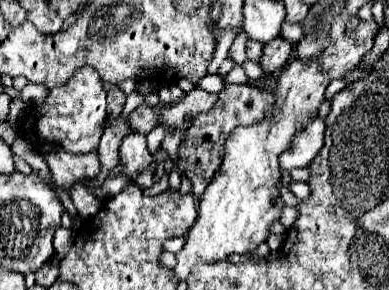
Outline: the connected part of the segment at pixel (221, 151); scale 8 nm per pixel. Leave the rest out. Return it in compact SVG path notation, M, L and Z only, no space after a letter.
M227 84L219 92L217 104L203 114L197 114L187 128L181 146L179 146L179 160L177 168L181 176L189 178L193 184L193 196L201 196L207 184L213 180L215 172L223 164L225 156L225 140L229 132L233 132L237 126L247 126L255 122L267 120L271 116L271 108L275 108L275 92L251 86L251 84Z

